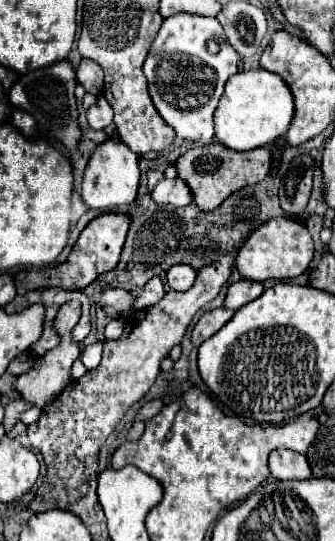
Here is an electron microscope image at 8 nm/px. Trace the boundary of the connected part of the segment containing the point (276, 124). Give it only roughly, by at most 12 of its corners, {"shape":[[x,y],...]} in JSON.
{"shape":[[262,67],[226,83],[216,139],[274,143],[294,117],[290,87]]}

